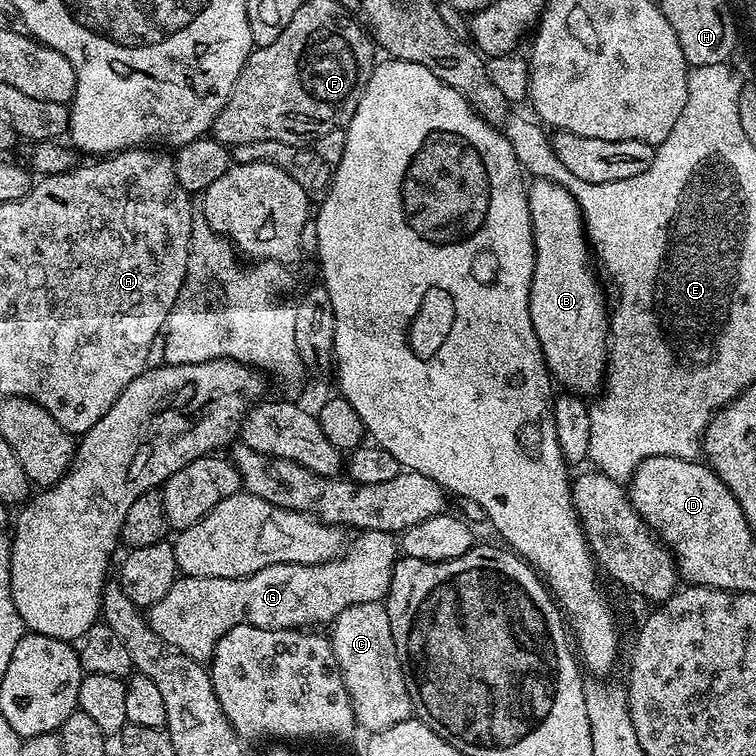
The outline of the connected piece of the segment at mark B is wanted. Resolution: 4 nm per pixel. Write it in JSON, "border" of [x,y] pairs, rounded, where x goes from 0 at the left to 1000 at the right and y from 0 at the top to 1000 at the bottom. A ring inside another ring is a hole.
{"border":[[[709,235],[698,249],[698,271],[704,290],[704,308],[709,327],[706,362],[701,378],[701,426],[712,452],[717,458],[720,478],[730,501],[742,515],[753,520],[782,525],[780,521],[795,517],[802,496],[802,456],[804,454],[806,409],[799,409],[799,392],[794,388],[794,376],[788,372],[788,360],[783,356],[786,339],[780,332],[780,319],[772,300],[772,286],[762,271],[762,265],[751,255],[750,249],[731,238]]]}

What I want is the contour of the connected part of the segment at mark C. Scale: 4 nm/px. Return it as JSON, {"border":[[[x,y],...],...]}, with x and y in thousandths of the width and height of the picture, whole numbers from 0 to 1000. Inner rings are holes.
{"border":[[[504,795],[479,796],[452,807],[450,816],[438,827],[437,845],[442,870],[466,925],[472,959],[480,967],[483,963],[483,970],[516,966],[516,960],[526,960],[526,955],[546,946],[540,897],[516,839],[512,803]]]}

